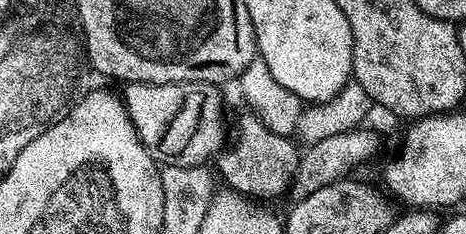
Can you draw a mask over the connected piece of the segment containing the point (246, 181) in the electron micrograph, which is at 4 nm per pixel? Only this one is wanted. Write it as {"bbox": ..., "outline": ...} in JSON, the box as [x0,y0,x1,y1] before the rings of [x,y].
{"bbox":[217,113,300,200],"outline":[[[244,113],[239,118],[239,127],[236,130],[234,127],[229,145],[217,158],[217,163],[219,162],[217,174],[219,178],[223,177],[222,185],[251,200],[275,198],[278,194],[286,195],[297,172],[300,147],[295,147],[290,137],[271,132],[256,114]]]}

